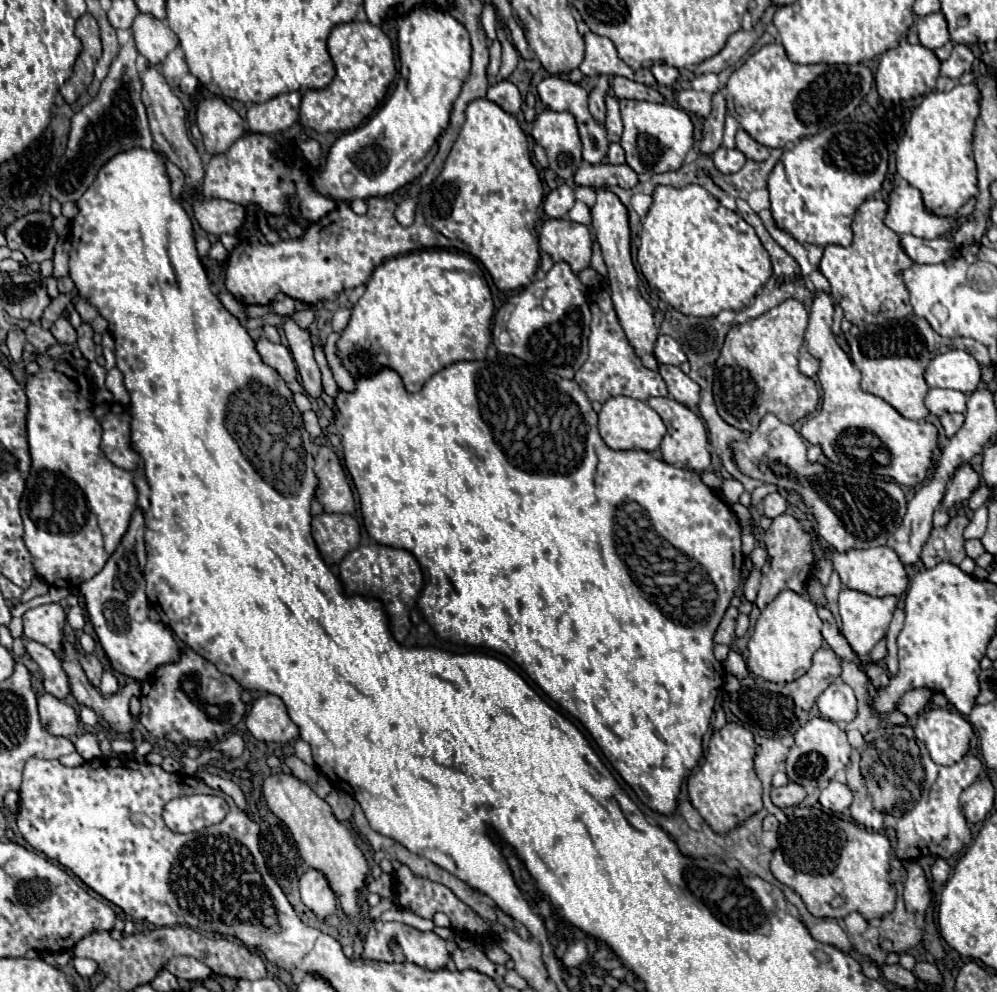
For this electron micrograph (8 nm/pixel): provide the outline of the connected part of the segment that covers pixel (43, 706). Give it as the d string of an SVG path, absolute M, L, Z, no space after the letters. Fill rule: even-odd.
M44 693L38 699L38 709L40 709L40 719L44 721L44 727L50 733L56 733L62 737L76 735L80 721L78 721L76 711L66 701L62 701L50 693Z

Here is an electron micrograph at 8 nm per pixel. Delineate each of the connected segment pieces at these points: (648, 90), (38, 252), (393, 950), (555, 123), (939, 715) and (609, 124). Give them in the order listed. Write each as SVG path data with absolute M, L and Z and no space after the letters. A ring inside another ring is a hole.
M612 77L612 91L618 99L640 99L640 101L654 101L662 103L664 97L658 93L656 87L648 87L626 77Z
M34 211L18 217L6 227L8 247L24 253L28 263L42 263L52 259L58 243L58 233L52 221L54 217L48 211Z
M374 921L368 927L368 933L364 937L362 959L374 959L374 961L386 961L386 963L410 961L410 963L416 963L416 965L428 967L428 969L444 969L450 963L450 953L446 949L446 941L442 941L434 931L422 933L422 931L402 925L402 923Z
M544 111L534 119L532 137L544 147L550 169L560 179L572 179L582 165L582 145L574 117L570 113Z
M926 707L914 723L914 733L938 765L960 761L968 753L968 741L974 735L972 725L960 713L944 707Z
M606 95L606 131L608 131L608 139L610 141L618 141L622 135L622 119L620 119L620 107L618 107L618 99L610 95Z

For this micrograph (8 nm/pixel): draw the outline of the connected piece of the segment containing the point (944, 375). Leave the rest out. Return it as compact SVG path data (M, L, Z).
M952 349L930 361L924 379L930 387L956 389L970 395L980 383L980 365L964 349Z

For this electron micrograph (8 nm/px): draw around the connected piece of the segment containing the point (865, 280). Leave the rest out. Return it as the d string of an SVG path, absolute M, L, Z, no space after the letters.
M866 199L854 213L852 245L824 247L820 273L830 283L830 295L834 303L842 307L844 317L852 325L864 325L866 311L870 315L868 323L884 323L888 319L900 319L912 313L908 289L902 281L902 273L912 265L912 259L900 249L898 235L884 225L884 213L886 203L882 199Z

